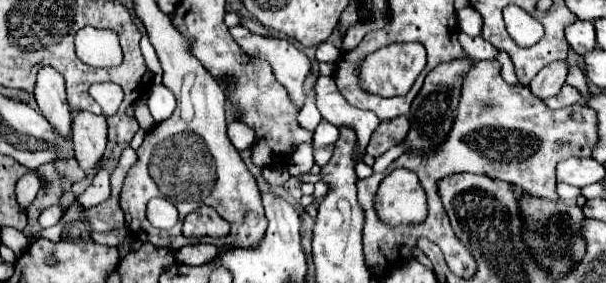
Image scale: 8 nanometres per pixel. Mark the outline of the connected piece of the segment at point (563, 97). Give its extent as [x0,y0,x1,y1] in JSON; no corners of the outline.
[545,84,581,110]

